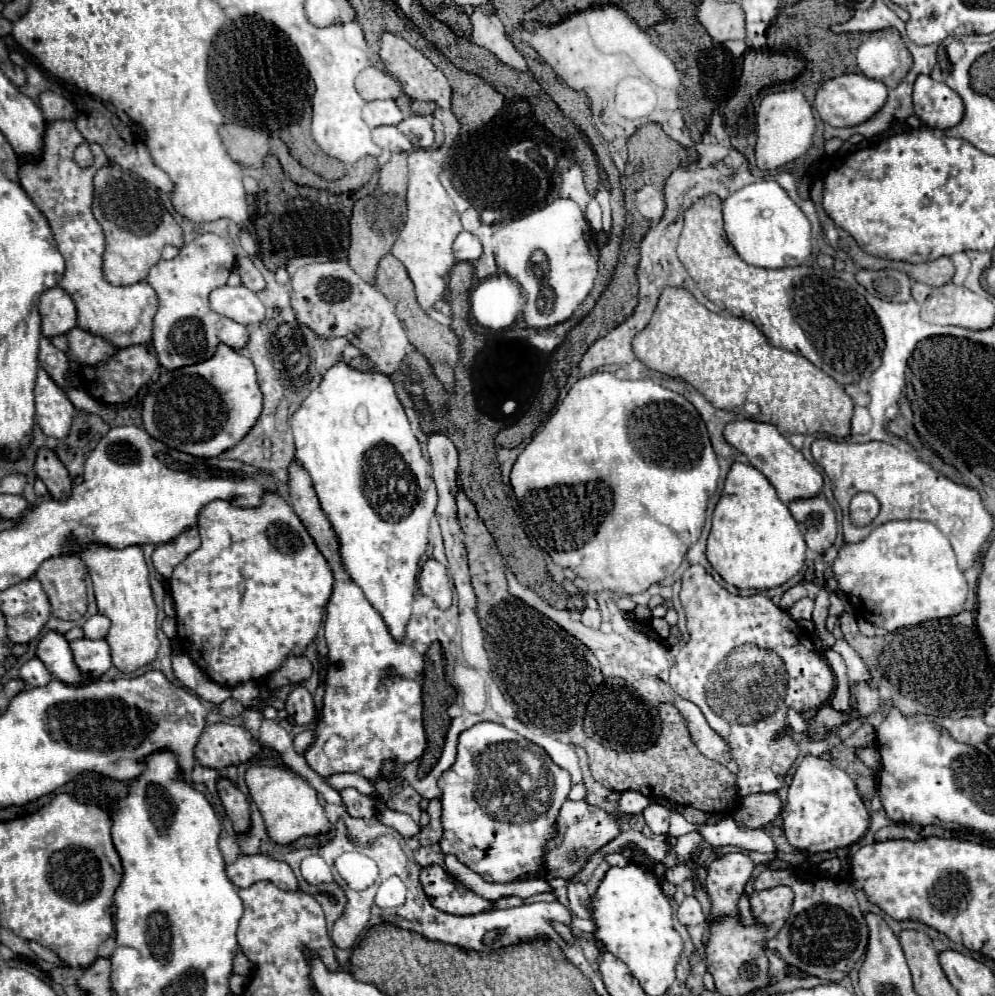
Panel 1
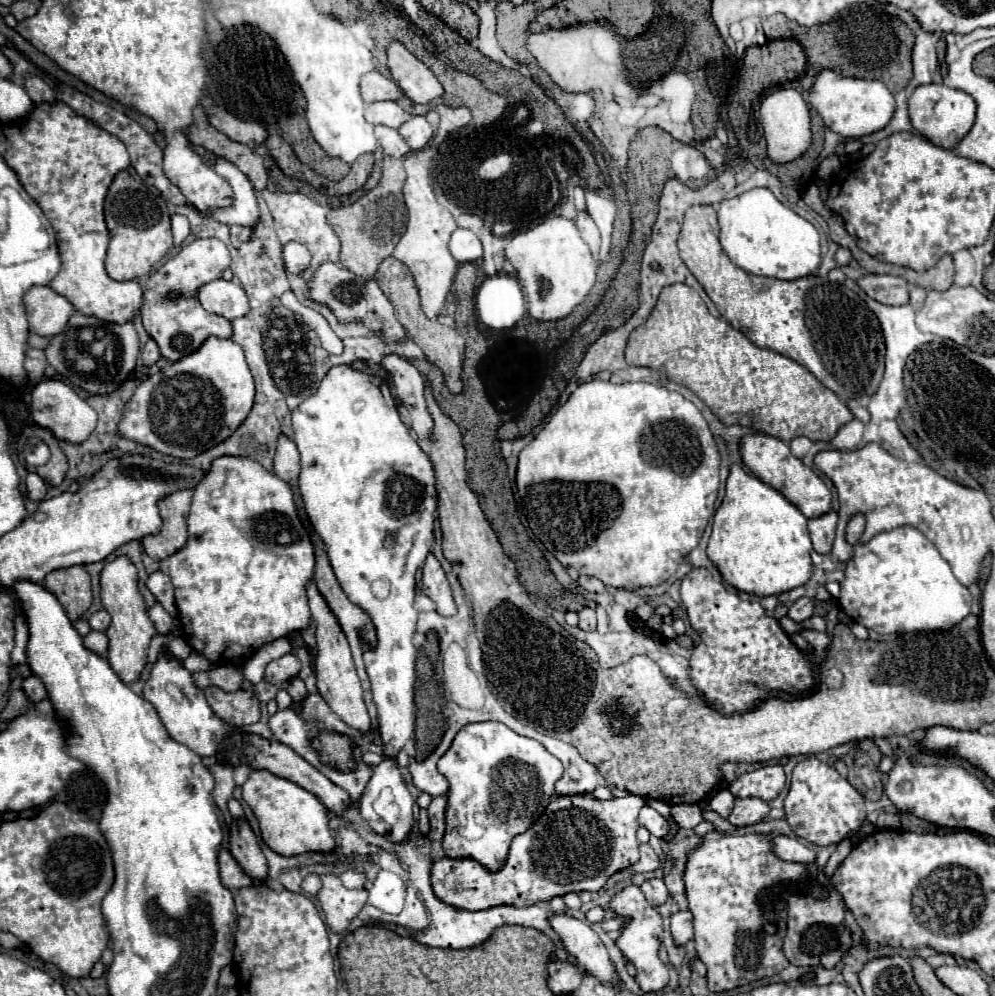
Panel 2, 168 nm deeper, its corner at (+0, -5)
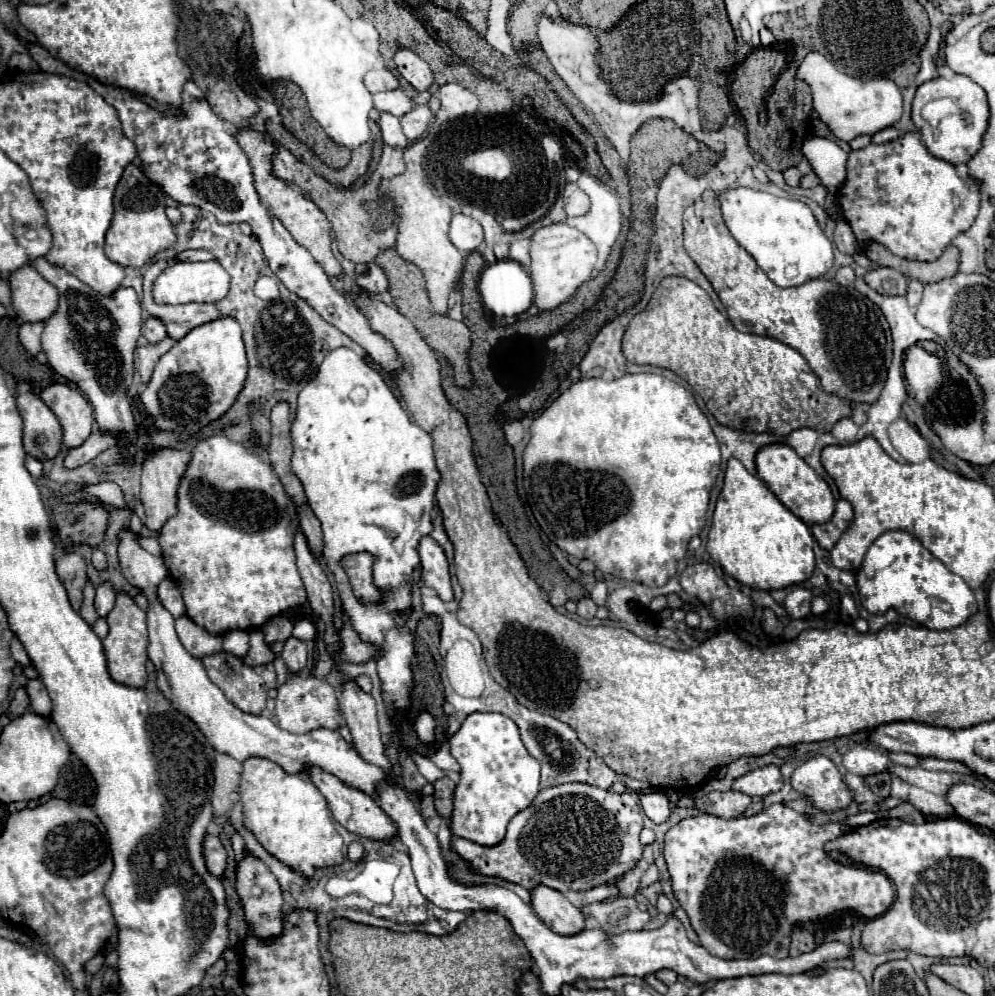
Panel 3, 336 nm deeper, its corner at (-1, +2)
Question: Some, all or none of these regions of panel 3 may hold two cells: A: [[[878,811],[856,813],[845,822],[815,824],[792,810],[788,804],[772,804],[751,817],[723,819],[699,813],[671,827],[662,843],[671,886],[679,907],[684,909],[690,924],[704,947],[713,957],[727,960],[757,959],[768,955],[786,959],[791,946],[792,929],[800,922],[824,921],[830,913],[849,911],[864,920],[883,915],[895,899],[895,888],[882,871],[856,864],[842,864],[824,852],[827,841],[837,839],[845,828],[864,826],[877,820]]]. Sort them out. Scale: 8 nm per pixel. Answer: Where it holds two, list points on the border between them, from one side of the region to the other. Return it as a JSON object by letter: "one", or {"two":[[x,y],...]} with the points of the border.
{"A":"one"}

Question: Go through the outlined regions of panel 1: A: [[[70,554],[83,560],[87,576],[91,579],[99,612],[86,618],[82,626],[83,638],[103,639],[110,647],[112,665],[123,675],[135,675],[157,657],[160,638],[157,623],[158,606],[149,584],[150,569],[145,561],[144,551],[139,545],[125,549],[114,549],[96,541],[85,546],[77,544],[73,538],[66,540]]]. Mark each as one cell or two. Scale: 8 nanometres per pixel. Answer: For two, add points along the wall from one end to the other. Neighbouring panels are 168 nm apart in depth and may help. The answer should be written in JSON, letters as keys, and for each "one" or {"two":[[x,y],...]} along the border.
{"A":{"two":[[98,613],[103,614],[109,621],[108,633],[104,640]]}}

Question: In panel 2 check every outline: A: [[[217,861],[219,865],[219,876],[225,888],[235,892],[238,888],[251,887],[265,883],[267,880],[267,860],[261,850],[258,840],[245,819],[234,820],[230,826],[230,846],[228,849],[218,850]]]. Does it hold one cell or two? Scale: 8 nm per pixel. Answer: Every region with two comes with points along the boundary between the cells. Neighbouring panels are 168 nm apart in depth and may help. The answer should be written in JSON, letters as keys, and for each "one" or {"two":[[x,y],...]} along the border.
{"A":{"two":[[228,849],[236,863],[258,884]]}}

